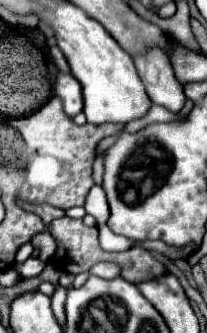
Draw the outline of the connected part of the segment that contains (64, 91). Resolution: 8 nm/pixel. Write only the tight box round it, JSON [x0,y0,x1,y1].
[54,74,82,118]

